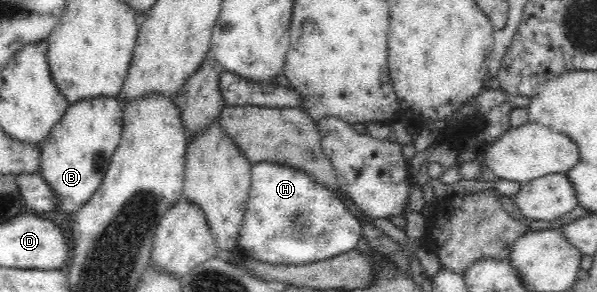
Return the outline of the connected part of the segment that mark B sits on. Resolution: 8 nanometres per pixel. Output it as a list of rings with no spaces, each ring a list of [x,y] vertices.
[[[92,97],[67,106],[62,118],[48,133],[40,146],[40,175],[48,183],[54,195],[58,197],[59,208],[56,211],[75,213],[100,188],[114,151],[121,141],[123,129],[123,110],[115,97]]]

